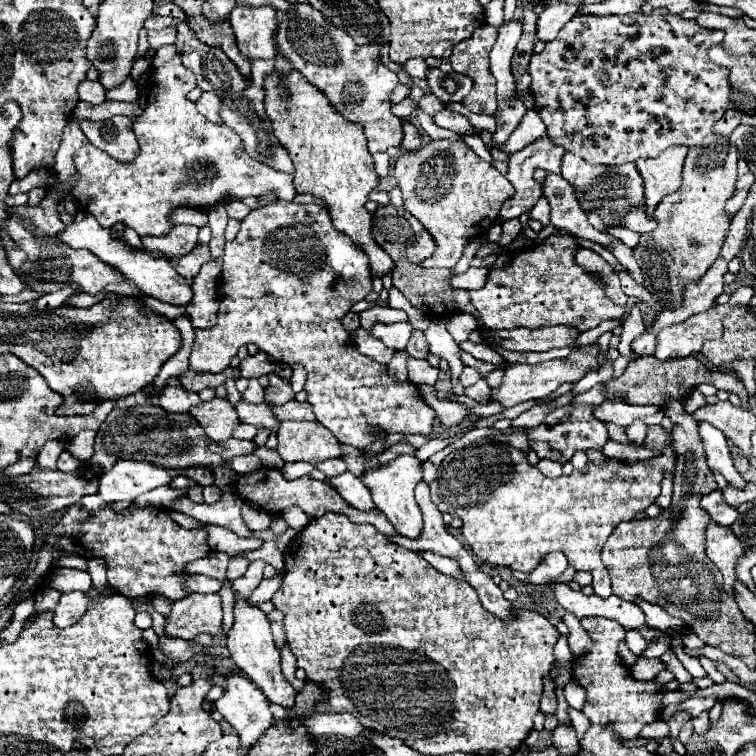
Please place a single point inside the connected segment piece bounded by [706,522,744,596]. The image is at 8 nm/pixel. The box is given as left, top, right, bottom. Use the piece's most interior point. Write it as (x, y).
(722, 547)

